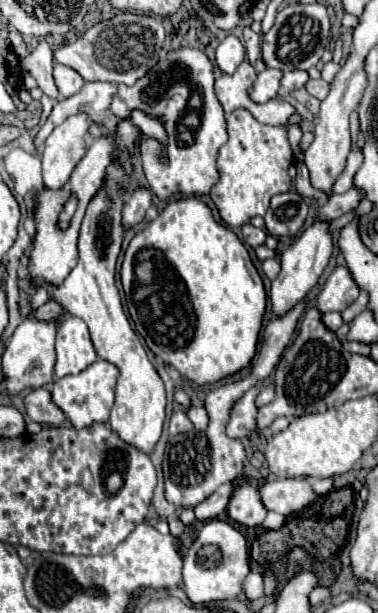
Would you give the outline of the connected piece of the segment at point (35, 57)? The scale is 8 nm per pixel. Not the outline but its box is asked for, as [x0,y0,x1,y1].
[20,41,58,99]

